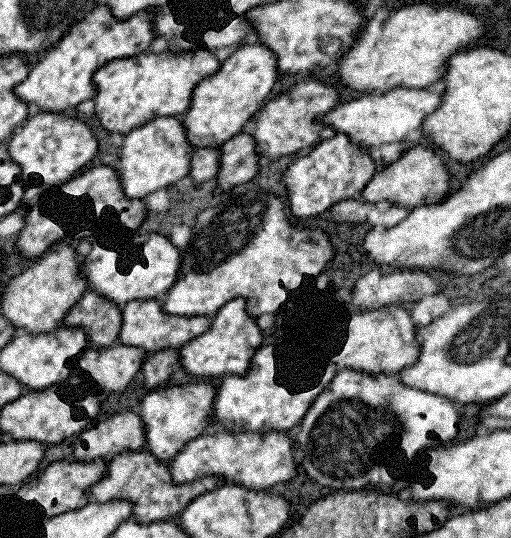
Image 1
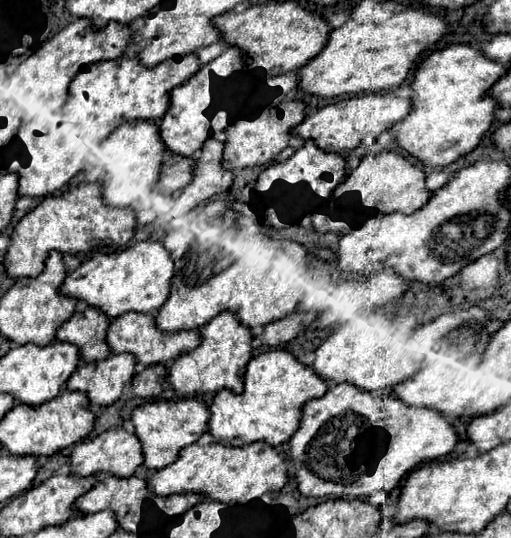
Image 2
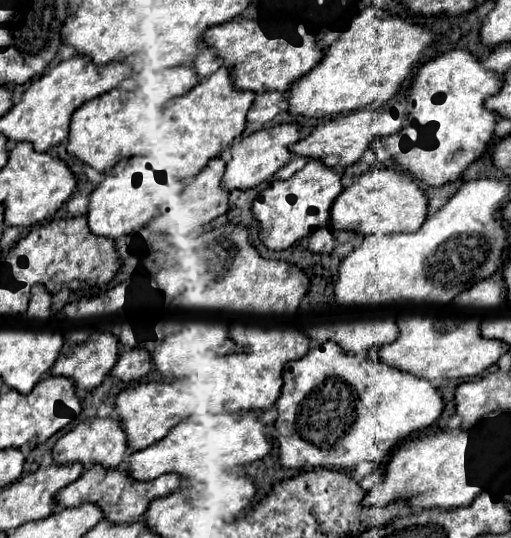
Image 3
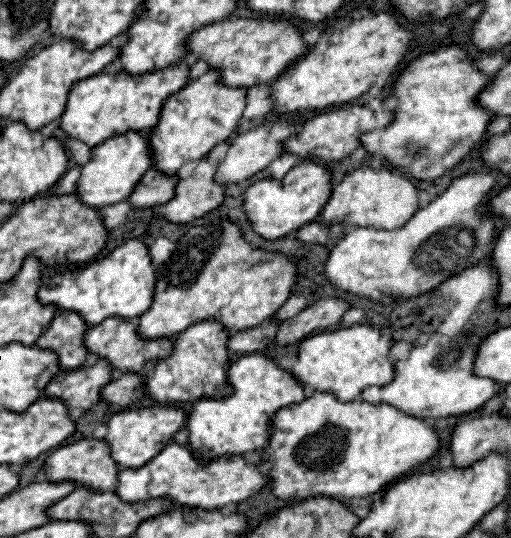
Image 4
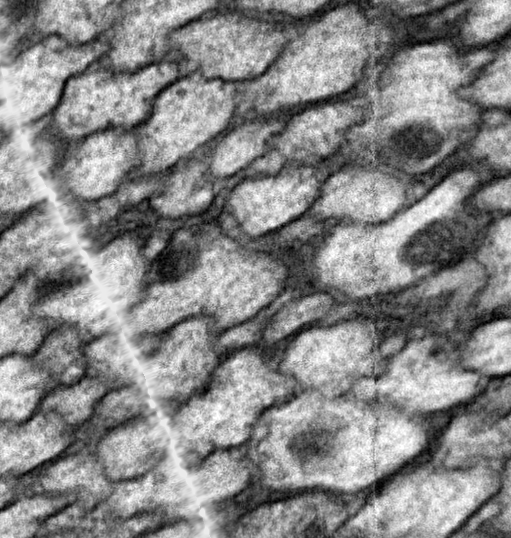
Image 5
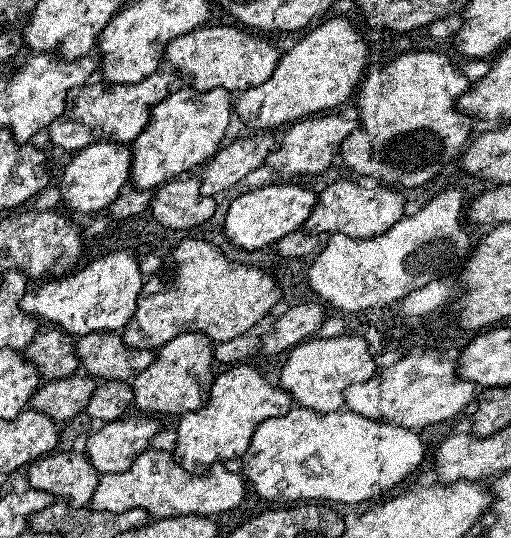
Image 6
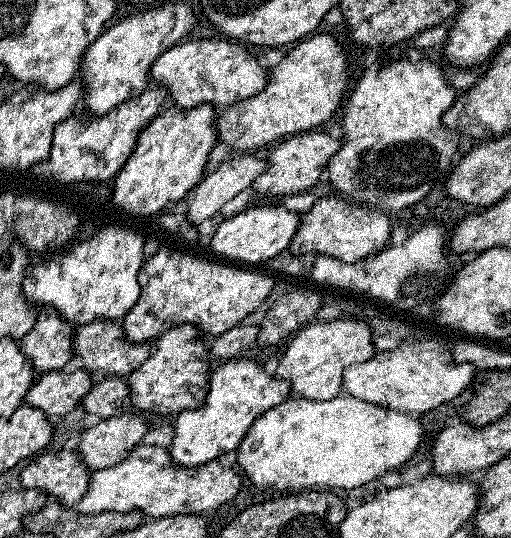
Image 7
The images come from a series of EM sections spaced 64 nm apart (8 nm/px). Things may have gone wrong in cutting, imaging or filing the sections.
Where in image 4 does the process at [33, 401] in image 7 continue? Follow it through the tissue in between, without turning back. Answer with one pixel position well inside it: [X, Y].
[80, 390]

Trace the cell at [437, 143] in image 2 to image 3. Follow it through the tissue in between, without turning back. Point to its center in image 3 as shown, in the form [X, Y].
[448, 126]

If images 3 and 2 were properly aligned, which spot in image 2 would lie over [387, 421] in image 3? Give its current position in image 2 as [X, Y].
[395, 456]

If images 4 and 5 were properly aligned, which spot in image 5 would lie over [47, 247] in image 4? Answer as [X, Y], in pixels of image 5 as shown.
[51, 255]

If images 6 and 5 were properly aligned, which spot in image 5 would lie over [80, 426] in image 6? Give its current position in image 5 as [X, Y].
[84, 435]

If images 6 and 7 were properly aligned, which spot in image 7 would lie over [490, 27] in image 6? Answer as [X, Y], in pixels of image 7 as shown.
[489, 31]

